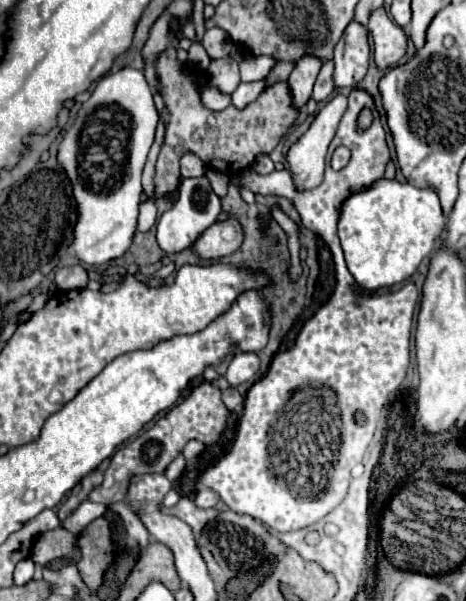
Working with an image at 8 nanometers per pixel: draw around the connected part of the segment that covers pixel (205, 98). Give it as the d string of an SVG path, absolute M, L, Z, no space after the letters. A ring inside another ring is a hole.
M205 87L205 89L201 91L201 103L203 103L203 107L207 107L207 109L211 109L211 111L223 111L225 107L231 105L231 97L219 93L217 89Z

